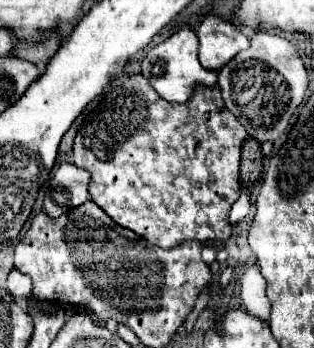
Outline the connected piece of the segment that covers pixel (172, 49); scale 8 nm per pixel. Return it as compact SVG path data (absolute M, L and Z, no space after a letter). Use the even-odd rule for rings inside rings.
M189 26L179 28L165 42L161 42L153 50L149 50L147 56L143 58L141 66L143 66L141 74L157 90L157 94L161 98L165 98L167 102L187 102L191 98L191 94L193 94L197 84L203 84L203 86L217 84L217 72L203 68L199 58L197 58L197 36L195 36L195 32ZM157 64L161 64L159 72L153 70Z

